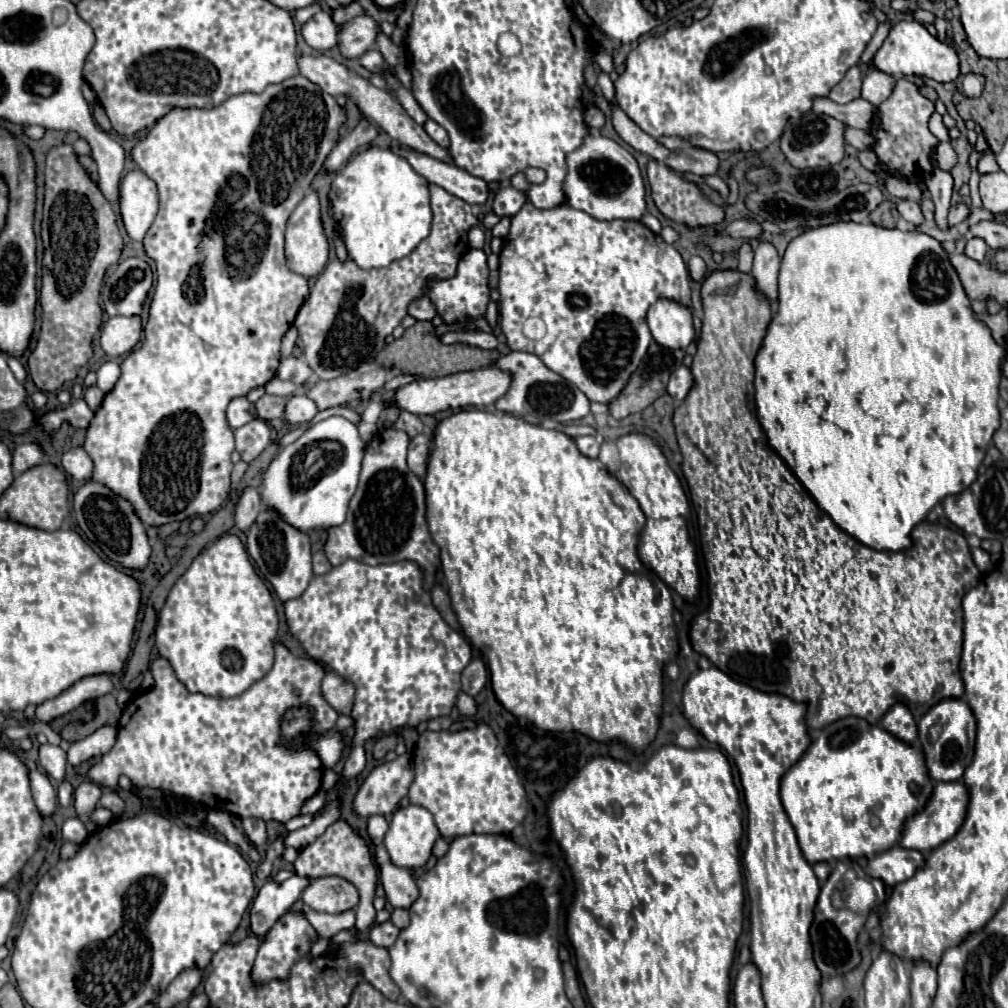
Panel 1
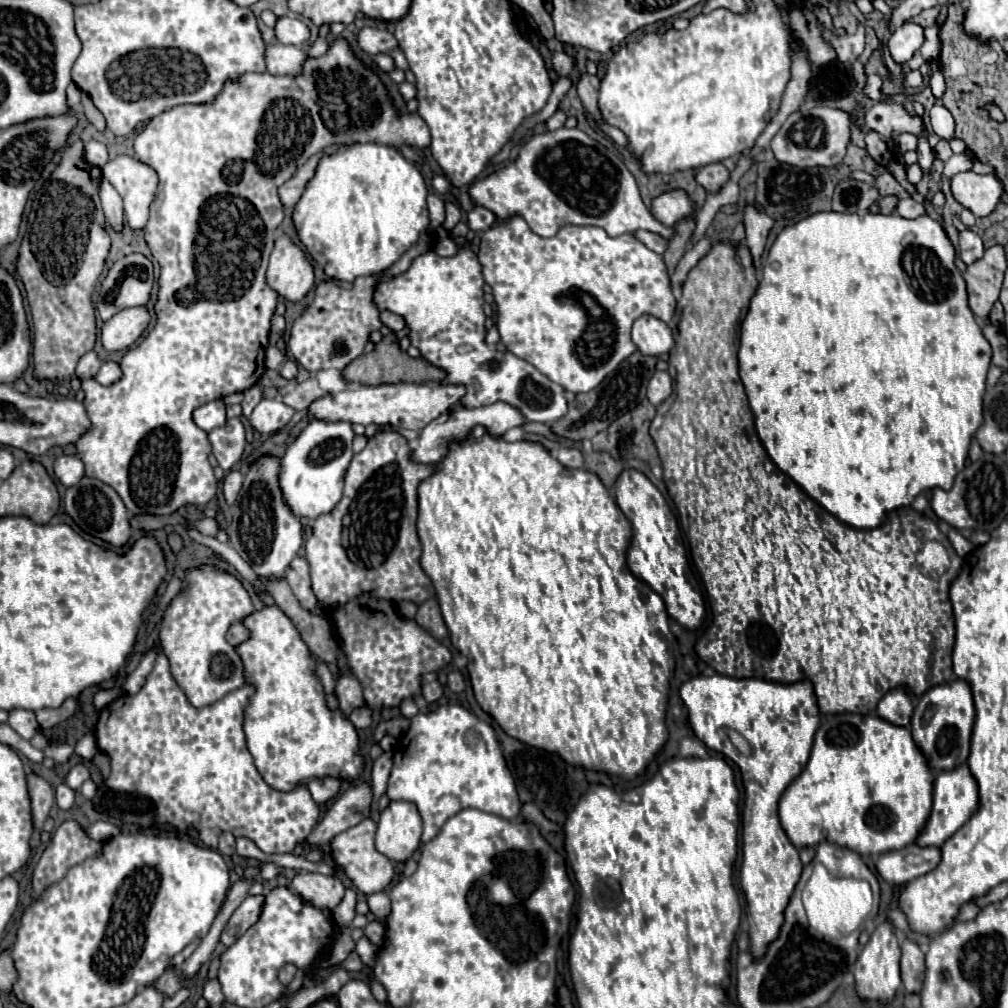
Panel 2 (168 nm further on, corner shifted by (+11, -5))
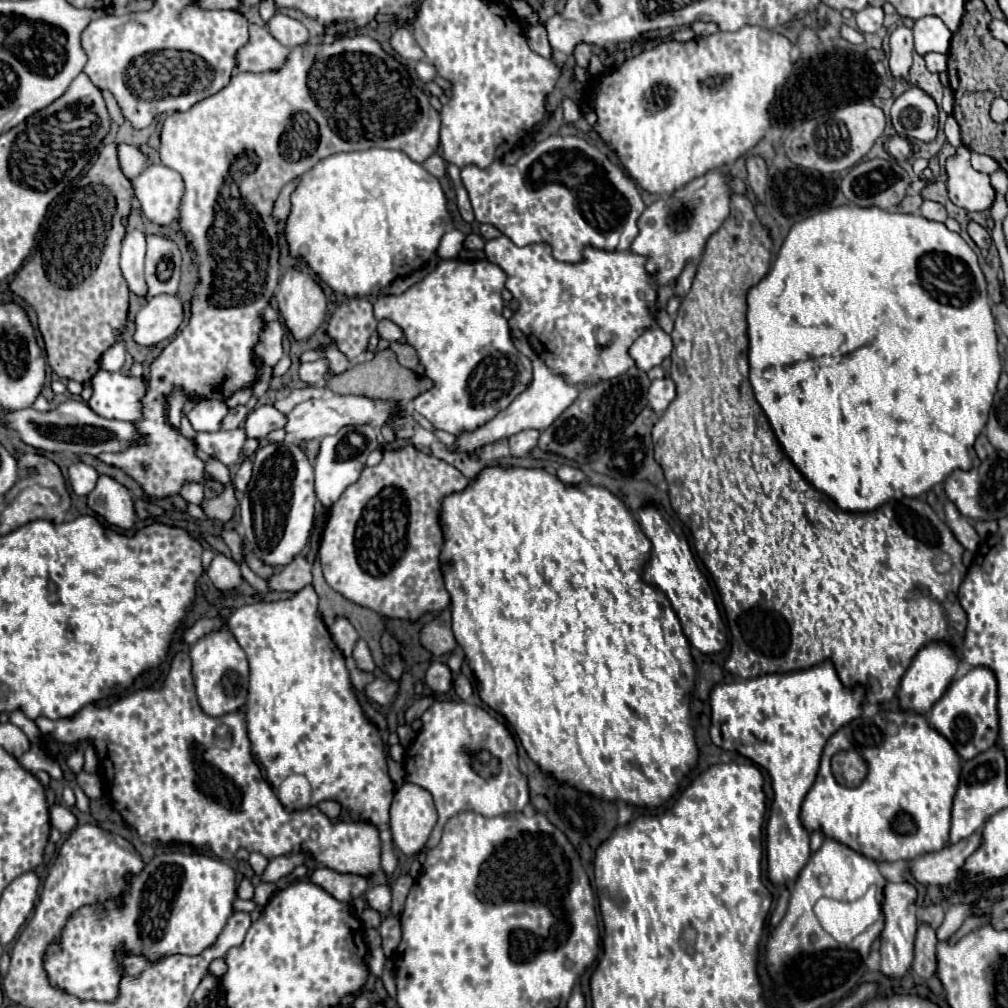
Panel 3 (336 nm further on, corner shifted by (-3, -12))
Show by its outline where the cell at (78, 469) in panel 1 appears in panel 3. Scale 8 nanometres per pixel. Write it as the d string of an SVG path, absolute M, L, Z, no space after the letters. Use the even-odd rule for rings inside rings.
M77 461L77 463L73 463L69 467L69 483L71 483L75 495L91 493L95 483L97 483L97 479L99 479L97 471L93 467L81 463L81 461Z

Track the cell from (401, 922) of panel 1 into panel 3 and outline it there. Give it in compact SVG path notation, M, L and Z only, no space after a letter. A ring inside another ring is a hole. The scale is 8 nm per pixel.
M387 885L369 887L365 897L367 897L369 907L373 907L375 911L379 911L381 915L389 913L389 909L391 909L391 889Z

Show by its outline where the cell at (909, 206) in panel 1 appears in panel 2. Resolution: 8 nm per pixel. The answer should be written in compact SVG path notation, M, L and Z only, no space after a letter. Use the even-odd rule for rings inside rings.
M905 198L905 200L899 200L897 214L905 216L905 218L917 218L917 216L925 214L925 206L923 206L923 202L917 202L913 198Z

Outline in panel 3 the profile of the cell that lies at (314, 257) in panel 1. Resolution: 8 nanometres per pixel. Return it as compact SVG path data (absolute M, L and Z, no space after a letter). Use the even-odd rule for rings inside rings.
M285 271L279 281L275 299L287 329L299 341L311 337L325 319L325 293L321 285L303 271Z

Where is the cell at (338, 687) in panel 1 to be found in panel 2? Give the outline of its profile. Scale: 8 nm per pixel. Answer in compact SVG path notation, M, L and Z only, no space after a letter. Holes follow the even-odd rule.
M343 674L343 676L337 680L335 692L337 692L337 698L339 698L339 708L341 708L347 716L351 714L351 710L355 710L355 708L359 708L361 704L365 704L361 684L357 682L357 678L353 678L353 674Z

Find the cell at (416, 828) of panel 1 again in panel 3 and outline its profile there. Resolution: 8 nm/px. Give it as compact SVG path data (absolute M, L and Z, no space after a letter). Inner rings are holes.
M405 781L391 803L389 827L393 843L407 857L413 857L425 847L435 823L437 813L431 801L431 793Z

